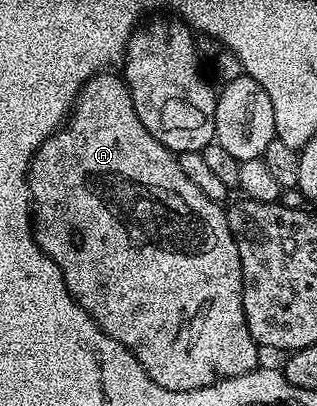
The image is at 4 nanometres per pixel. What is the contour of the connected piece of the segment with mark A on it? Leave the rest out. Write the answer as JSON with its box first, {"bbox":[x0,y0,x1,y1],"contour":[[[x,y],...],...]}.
{"bbox":[27,72,261,390],"contour":[[[104,72],[96,74],[85,83],[65,124],[49,135],[31,158],[31,166],[27,170],[27,183],[33,199],[35,242],[51,257],[53,264],[61,268],[61,276],[65,280],[67,291],[106,334],[113,336],[113,340],[125,344],[125,348],[134,352],[145,372],[157,384],[161,384],[161,388],[170,390],[205,388],[214,382],[241,376],[260,365],[261,350],[251,339],[243,311],[241,256],[237,256],[237,244],[229,228],[227,211],[220,203],[209,200],[209,196],[205,196],[205,192],[201,192],[201,188],[197,188],[197,184],[193,184],[193,180],[185,176],[173,151],[162,146],[148,132],[145,124],[141,124],[131,99],[131,89],[120,75],[118,78],[115,72]]]}

